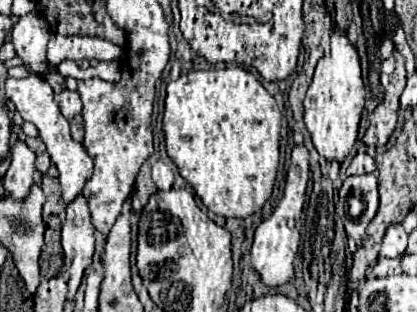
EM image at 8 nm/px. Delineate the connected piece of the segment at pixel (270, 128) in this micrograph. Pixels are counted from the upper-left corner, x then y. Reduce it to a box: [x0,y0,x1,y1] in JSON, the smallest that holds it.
[163,65,282,219]

